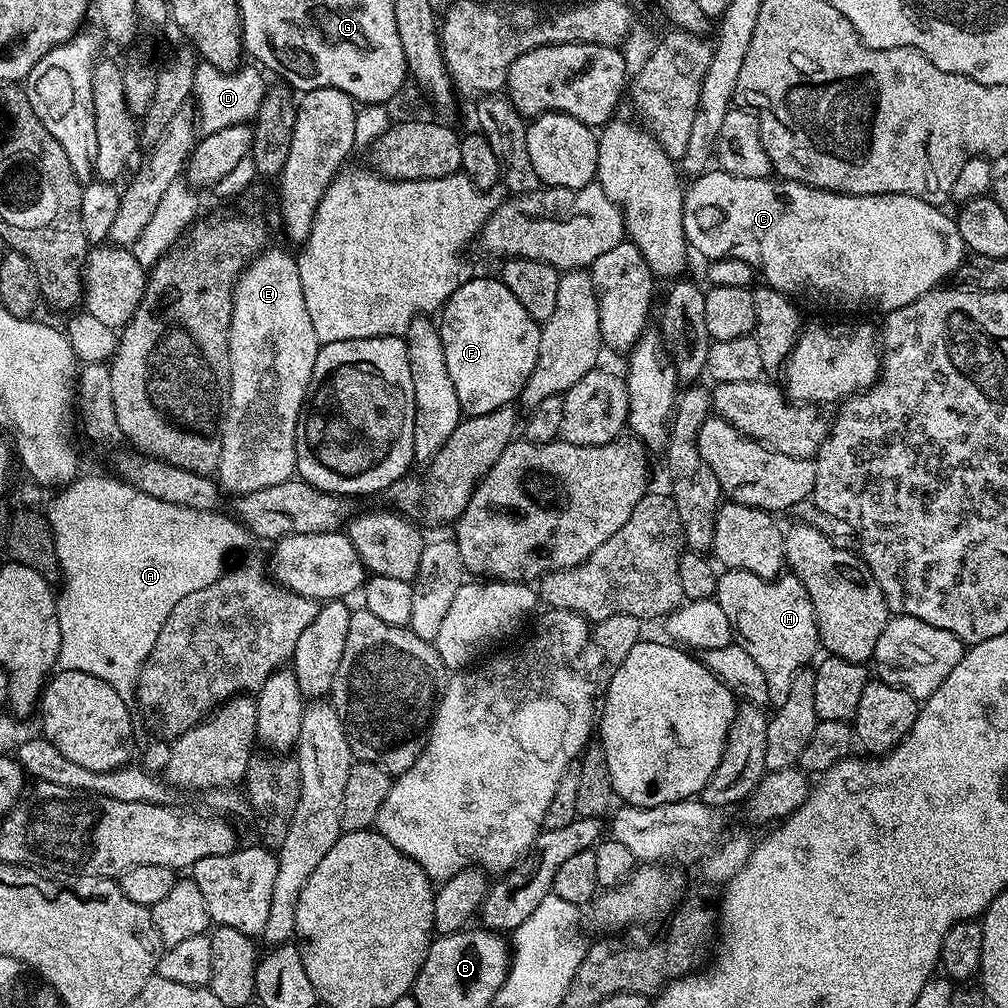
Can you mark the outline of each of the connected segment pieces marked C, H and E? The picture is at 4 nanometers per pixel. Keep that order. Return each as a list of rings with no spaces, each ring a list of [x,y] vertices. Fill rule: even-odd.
[[[709,170],[695,177],[687,185],[684,193],[684,237],[688,239],[693,253],[701,252],[708,260],[741,260],[741,265],[758,271],[764,275],[763,283],[770,288],[777,288],[790,297],[805,296],[808,300],[828,303],[832,308],[845,308],[852,312],[855,308],[877,308],[880,314],[887,314],[922,298],[922,294],[941,287],[947,276],[955,277],[960,265],[966,259],[966,249],[962,242],[962,234],[958,234],[958,226],[951,215],[944,213],[943,207],[922,202],[922,198],[914,198],[910,194],[866,194],[865,196],[847,196],[841,192],[827,192],[821,188],[811,188],[809,184],[799,184],[783,178],[738,178],[734,174],[726,174],[719,170]]]
[[[730,568],[717,575],[714,598],[730,621],[734,642],[742,646],[742,650],[754,658],[762,674],[766,674],[768,704],[773,709],[782,707],[794,678],[801,668],[817,659],[816,651],[819,653],[822,648],[814,606],[810,594],[806,594],[806,586],[791,574],[767,580],[741,568]]]
[[[271,248],[261,252],[254,261],[249,263],[248,268],[237,276],[236,289],[232,291],[232,317],[228,331],[232,381],[228,387],[228,399],[220,426],[218,483],[225,493],[233,492],[233,497],[236,498],[250,494],[254,490],[262,490],[266,486],[278,486],[278,482],[286,482],[296,476],[296,428],[300,425],[300,417],[310,395],[308,383],[314,370],[314,358],[318,358],[318,350],[321,345],[320,339],[314,334],[314,325],[310,323],[310,313],[306,311],[306,298],[302,298],[302,282],[298,274],[296,256],[293,253],[283,252],[280,248]]]

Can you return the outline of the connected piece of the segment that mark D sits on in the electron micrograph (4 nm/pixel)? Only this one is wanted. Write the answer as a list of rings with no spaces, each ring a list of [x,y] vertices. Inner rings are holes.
[[[203,62],[197,65],[192,100],[195,104],[197,127],[203,135],[217,133],[218,130],[249,123],[255,119],[268,84],[264,82],[264,74],[257,67],[251,67],[242,66],[234,72],[222,72]]]

